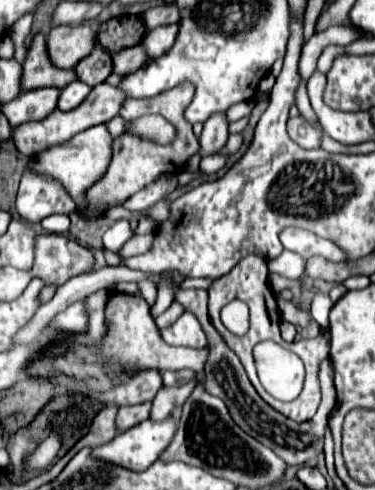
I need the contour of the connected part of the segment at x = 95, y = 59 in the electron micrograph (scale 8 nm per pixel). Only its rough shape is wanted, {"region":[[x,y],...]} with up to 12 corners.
{"region":[[96,47],[76,65],[78,79],[94,87],[112,75],[112,53]]}

